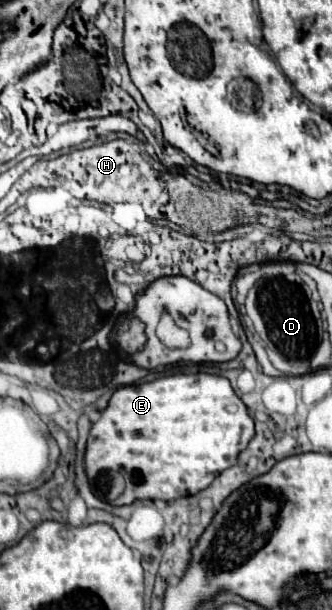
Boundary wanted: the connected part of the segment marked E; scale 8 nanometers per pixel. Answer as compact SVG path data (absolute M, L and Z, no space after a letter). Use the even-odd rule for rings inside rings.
M211 373L159 377L149 383L121 387L113 393L107 409L101 413L101 419L91 427L85 455L87 477L93 483L97 497L109 501L111 505L129 505L139 499L171 501L195 495L201 489L209 487L219 473L237 463L239 453L247 447L247 443L253 437L253 417L249 415L247 405L231 387L229 379ZM115 473L125 477L125 487L119 495L111 489L111 477ZM133 473L139 473L139 483L133 483L129 479L129 475Z

